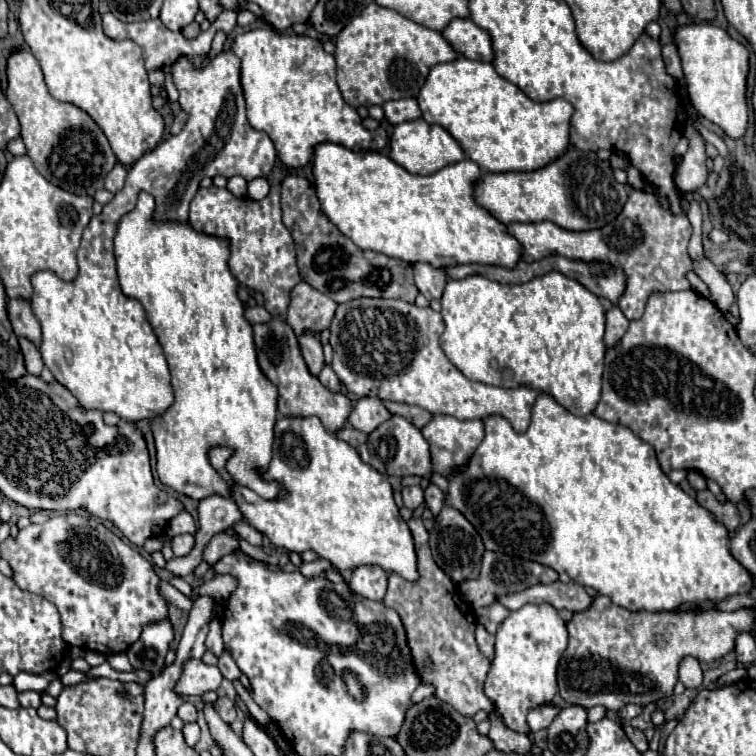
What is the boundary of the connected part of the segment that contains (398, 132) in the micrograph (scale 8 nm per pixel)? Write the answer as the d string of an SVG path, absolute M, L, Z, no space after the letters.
M416 119L416 121L406 121L394 127L390 137L390 157L410 173L430 175L446 165L462 161L466 155L462 147L456 143L456 139L444 127L428 125L424 119Z

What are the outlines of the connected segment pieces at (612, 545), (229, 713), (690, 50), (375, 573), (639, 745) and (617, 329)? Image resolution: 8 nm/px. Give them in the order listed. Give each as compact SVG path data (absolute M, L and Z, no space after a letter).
M540 393L532 407L532 419L530 427L524 433L516 433L508 421L500 415L490 415L484 421L484 439L472 453L468 465L464 469L456 469L448 475L448 491L446 491L446 505L452 505L458 509L478 531L482 537L482 543L488 551L502 551L506 555L522 557L526 561L536 561L542 565L552 567L554 571L562 573L566 571L572 581L578 581L584 587L594 589L600 595L610 597L616 605L626 607L630 611L674 611L678 605L686 601L718 601L734 593L750 593L752 589L752 575L730 555L728 549L728 531L722 523L718 523L710 511L706 511L694 497L684 493L678 485L674 485L660 469L656 461L654 449L640 441L628 427L622 427L618 423L608 423L604 419L598 419L596 415L584 415L576 417L570 411L566 411L556 399L548 393Z
M218 697L212 707L216 709L216 713L226 721L226 723L232 723L236 719L236 707L234 703L228 699L228 697Z
M690 23L676 27L674 43L678 47L686 89L694 109L708 121L724 129L728 137L740 139L748 121L746 105L746 75L748 75L748 49L732 39L724 29L712 23Z
M362 565L356 567L350 579L350 589L366 599L374 599L374 601L382 601L386 595L386 583L388 583L388 575L382 567L378 565Z
M624 725L622 729L624 729L626 737L632 741L632 745L634 745L640 753L644 753L644 751L648 749L648 741L646 741L646 737L644 737L644 733L642 733L640 729L634 729L634 727L630 727L630 725Z
M614 305L610 311L606 311L606 333L604 333L604 343L606 347L614 347L622 335L628 331L628 319L620 311L618 305Z

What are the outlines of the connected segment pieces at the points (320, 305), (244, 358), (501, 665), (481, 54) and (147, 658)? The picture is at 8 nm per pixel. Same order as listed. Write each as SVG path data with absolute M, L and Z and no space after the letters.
M300 283L292 291L286 321L290 323L298 337L304 335L306 331L318 335L320 331L328 329L336 307L338 305L328 295L316 291L308 283Z
M140 191L136 207L122 215L118 223L114 235L114 257L122 293L142 303L170 369L174 403L150 421L156 443L156 471L160 483L198 501L210 495L230 497L226 481L208 463L208 449L212 445L226 445L234 449L234 455L226 463L226 469L234 481L264 499L276 499L280 493L278 483L264 481L260 473L266 471L272 457L278 393L266 375L262 375L256 361L252 325L244 317L244 307L236 295L238 283L228 269L230 241L194 231L188 221L154 221L154 211L156 199L150 193Z
M550 603L524 605L518 611L510 611L510 615L498 625L496 657L486 677L486 695L494 701L496 711L510 729L530 733L526 725L528 711L550 703L558 693L556 669L566 645L566 625Z
M452 19L442 29L442 37L462 57L476 61L492 61L494 57L490 35L480 29L472 19Z
M168 619L148 623L146 627L142 627L140 639L128 647L126 655L134 669L148 669L152 673L158 673L164 665L164 657L172 641L174 641L174 629Z

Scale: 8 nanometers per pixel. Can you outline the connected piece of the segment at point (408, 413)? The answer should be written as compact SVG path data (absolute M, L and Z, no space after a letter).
M382 401L382 403L392 415L400 415L404 419L410 419L410 423L414 423L414 427L418 427L418 429L422 429L432 419L432 413L428 413L426 409L420 409L420 407L412 407L412 405L396 403L396 401Z

